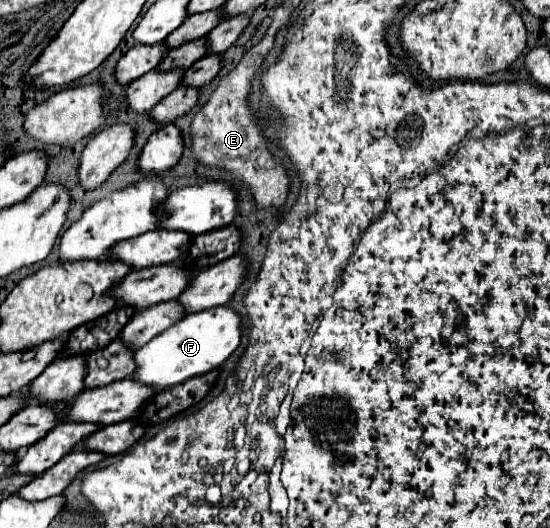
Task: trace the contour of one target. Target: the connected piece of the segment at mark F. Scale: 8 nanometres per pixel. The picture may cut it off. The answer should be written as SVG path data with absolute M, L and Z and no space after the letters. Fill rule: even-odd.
M227 306L209 308L197 314L183 316L179 322L175 322L171 328L155 336L151 342L147 342L143 348L139 348L133 356L135 360L135 372L133 380L141 382L155 392L161 392L165 388L177 386L189 378L203 376L211 370L215 370L219 364L223 364L233 350L239 346L241 340L241 318Z

